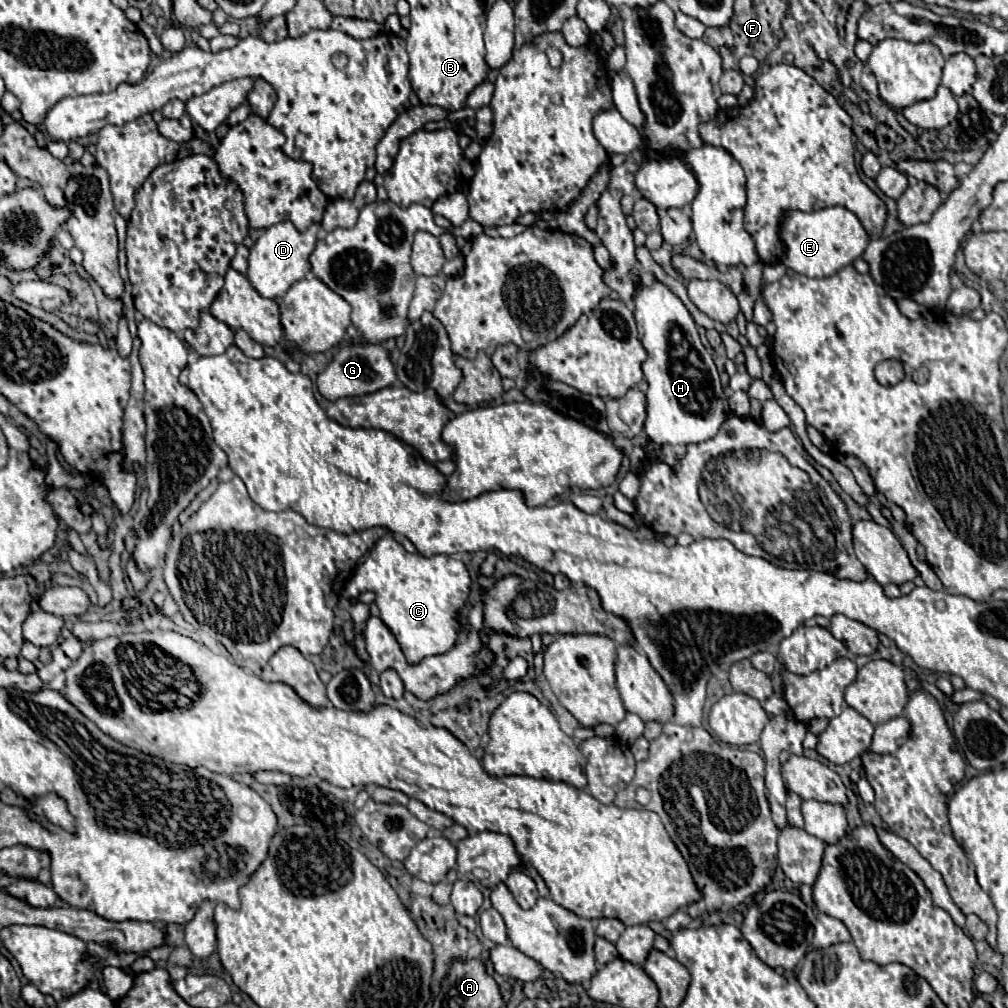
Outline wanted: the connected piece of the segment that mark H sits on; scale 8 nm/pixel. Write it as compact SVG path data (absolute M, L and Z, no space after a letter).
M661 282L637 286L635 320L639 340L647 350L643 374L649 382L645 432L651 442L663 446L687 446L713 438L731 416L715 362L699 340L697 326L683 302Z

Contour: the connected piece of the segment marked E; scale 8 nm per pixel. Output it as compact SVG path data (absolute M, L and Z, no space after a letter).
M823 208L815 212L787 212L781 224L781 240L785 244L783 264L799 274L809 278L831 276L833 272L849 266L855 258L861 256L865 244L869 242L869 234L847 208Z

